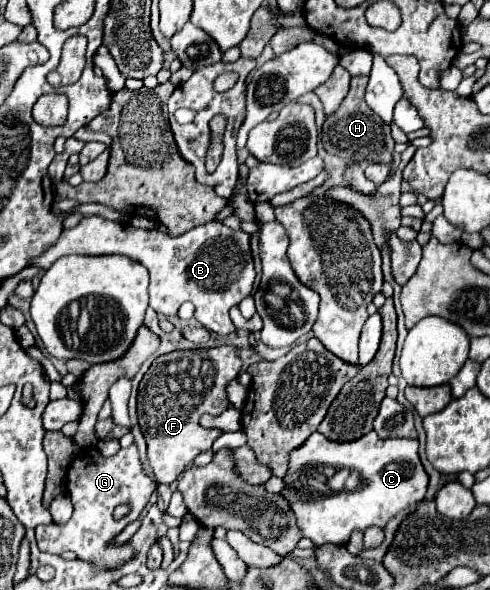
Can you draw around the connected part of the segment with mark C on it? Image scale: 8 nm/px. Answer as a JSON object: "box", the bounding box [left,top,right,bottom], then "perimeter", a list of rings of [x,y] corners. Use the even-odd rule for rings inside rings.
{"box":[279,431,429,545],"perimeter":[[[315,431],[303,445],[293,449],[289,453],[289,471],[283,477],[285,487],[279,495],[283,495],[295,517],[297,517],[297,527],[303,533],[303,537],[309,537],[315,545],[325,545],[325,543],[335,543],[335,545],[345,545],[351,537],[353,531],[365,531],[367,527],[385,527],[397,513],[405,511],[411,505],[417,505],[423,501],[429,477],[419,461],[417,455],[417,439],[379,439],[375,431],[369,431],[367,435],[355,439],[355,441],[329,441],[323,439],[319,431]],[[327,469],[351,469],[359,471],[361,485],[355,491],[341,491],[341,493],[327,493]]]}

